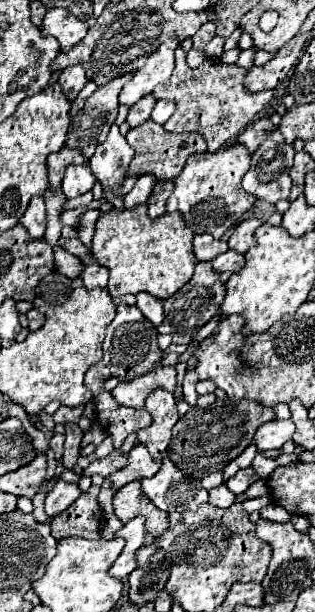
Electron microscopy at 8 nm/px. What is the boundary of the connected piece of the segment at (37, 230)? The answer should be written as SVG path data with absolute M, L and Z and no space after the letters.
M34 197L26 209L26 213L20 217L20 225L24 225L32 239L42 239L46 229L46 205L42 197Z

